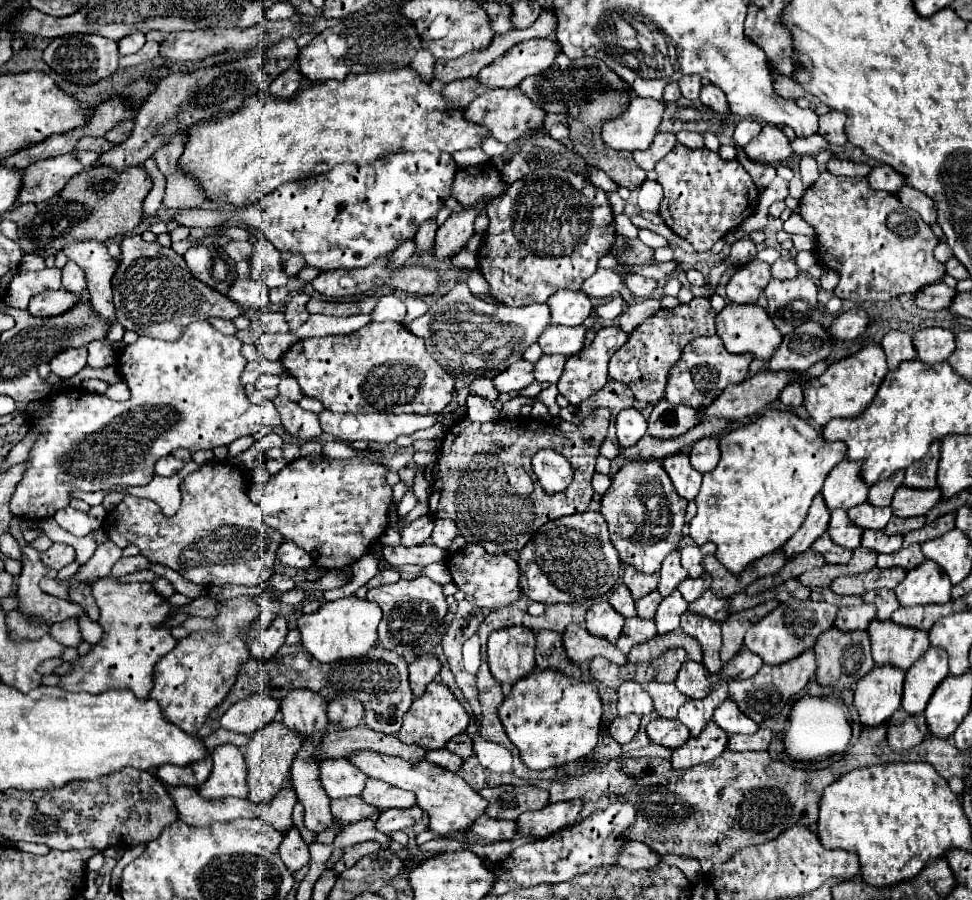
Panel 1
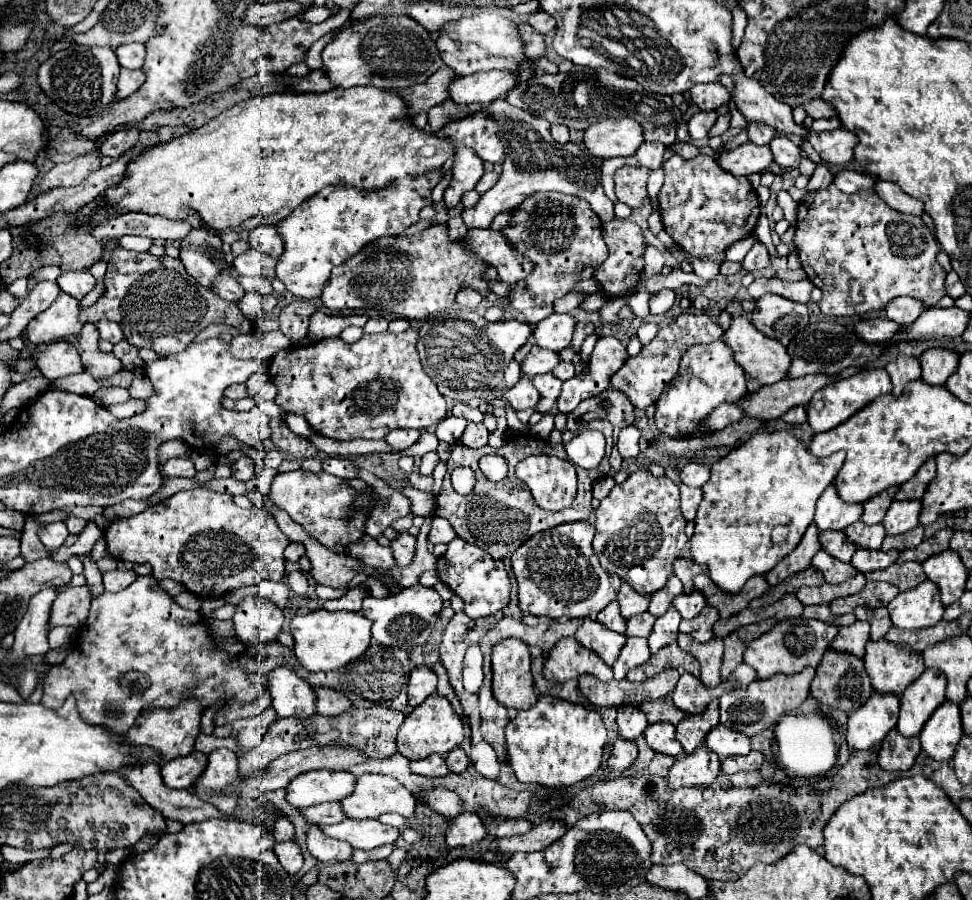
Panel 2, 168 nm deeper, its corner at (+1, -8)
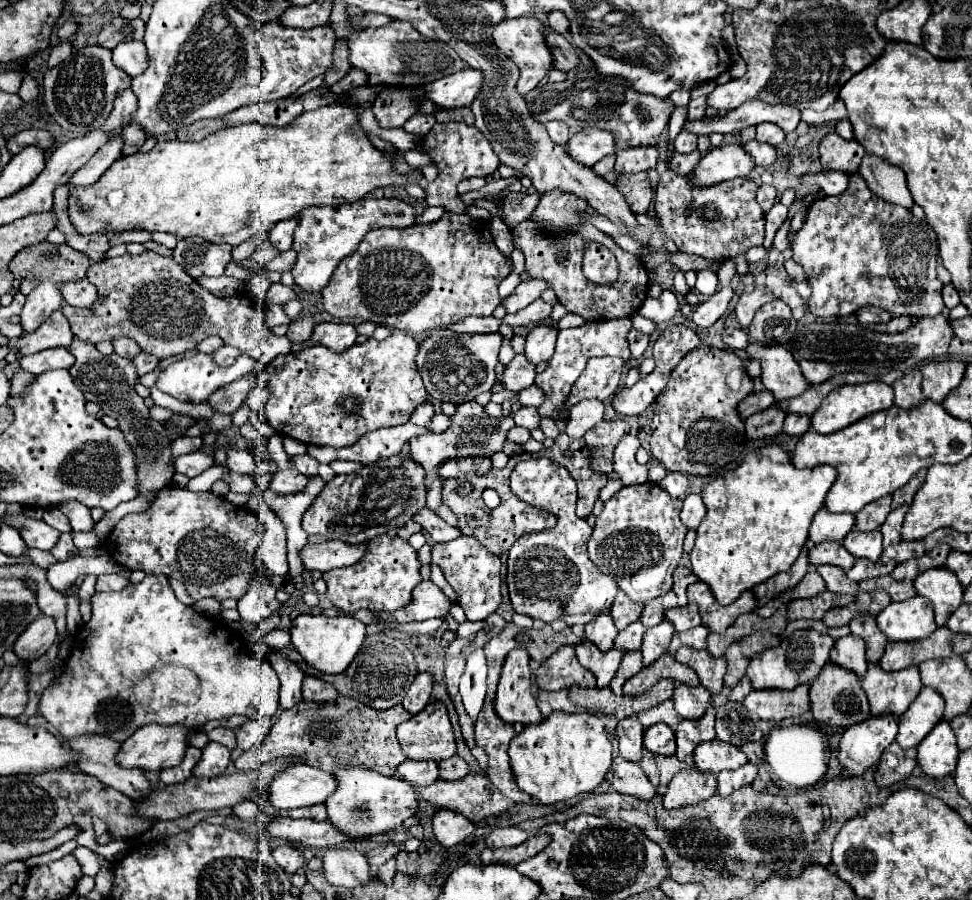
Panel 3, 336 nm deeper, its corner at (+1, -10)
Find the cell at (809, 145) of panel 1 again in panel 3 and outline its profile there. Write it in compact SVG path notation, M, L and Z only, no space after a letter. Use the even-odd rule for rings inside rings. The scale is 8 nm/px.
M749 141L749 143L741 145L741 147L745 147L745 151L749 151L749 155L751 155L753 161L755 161L755 165L761 165L761 167L765 167L765 169L769 169L771 163L777 161L777 151L775 151L775 147L767 145L767 143Z

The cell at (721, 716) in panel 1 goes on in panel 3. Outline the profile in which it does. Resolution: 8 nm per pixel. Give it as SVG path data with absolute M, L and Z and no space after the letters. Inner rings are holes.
M713 739L697 747L697 751L693 753L693 761L701 773L719 773L723 769L737 769L745 765L747 757L739 747Z

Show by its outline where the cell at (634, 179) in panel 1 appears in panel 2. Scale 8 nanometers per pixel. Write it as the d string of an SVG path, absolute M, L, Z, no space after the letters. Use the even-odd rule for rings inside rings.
M621 167L615 171L615 189L621 203L629 205L631 209L639 209L647 199L647 183L649 169L645 167Z

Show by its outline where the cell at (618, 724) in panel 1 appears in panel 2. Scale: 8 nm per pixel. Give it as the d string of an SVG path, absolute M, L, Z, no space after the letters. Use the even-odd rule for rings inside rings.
M619 737L611 747L611 757L607 763L615 771L625 771L627 767L631 767L635 757L637 757L637 745L633 741L625 741L623 737Z

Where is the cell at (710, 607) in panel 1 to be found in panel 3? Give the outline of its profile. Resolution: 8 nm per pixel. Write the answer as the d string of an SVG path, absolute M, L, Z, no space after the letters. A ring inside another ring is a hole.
M699 625L699 627L693 627L685 633L675 633L673 639L671 639L671 645L667 649L669 655L675 655L679 647L687 645L687 647L693 647L693 649L705 649L705 639L707 639L709 631L705 625Z

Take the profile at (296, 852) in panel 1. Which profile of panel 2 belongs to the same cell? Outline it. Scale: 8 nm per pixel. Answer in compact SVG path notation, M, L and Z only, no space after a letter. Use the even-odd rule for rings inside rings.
M285 841L285 843L277 843L275 845L275 855L279 857L279 863L283 865L283 869L289 875L295 875L301 867L303 867L303 855L297 843L293 841Z

